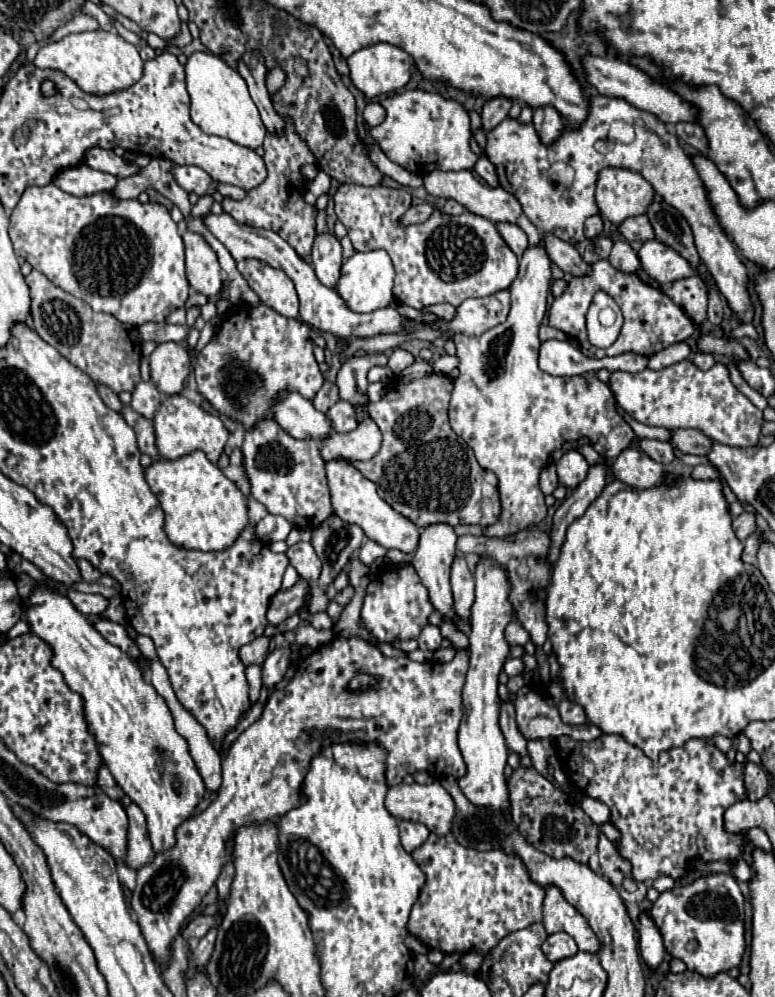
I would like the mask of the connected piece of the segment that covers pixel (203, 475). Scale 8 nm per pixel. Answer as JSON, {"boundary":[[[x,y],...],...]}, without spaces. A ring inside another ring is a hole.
{"boundary":[[[194,451],[176,461],[154,461],[146,469],[146,481],[166,513],[164,531],[178,547],[200,551],[228,549],[250,523],[246,495],[202,451]]]}

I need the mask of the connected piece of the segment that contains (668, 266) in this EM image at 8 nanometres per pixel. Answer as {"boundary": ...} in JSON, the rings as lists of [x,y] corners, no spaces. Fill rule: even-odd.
{"boundary":[[[652,239],[646,241],[640,251],[638,259],[642,263],[642,269],[648,273],[648,277],[656,279],[662,285],[670,285],[672,281],[686,279],[694,275],[692,265],[674,249],[668,249],[664,243]]]}

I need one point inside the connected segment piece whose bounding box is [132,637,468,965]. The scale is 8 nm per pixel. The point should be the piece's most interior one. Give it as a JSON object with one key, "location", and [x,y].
{"location":[414,711]}

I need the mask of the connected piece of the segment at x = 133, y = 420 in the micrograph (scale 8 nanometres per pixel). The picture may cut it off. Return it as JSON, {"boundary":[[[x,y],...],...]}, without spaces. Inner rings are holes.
{"boundary":[[[132,407],[124,409],[124,419],[136,431],[138,449],[142,453],[150,455],[152,459],[156,459],[158,457],[158,449],[156,449],[156,443],[154,443],[156,437],[154,437],[154,425],[152,425],[152,421],[148,421],[146,417],[142,417],[136,411],[132,411]]]}

